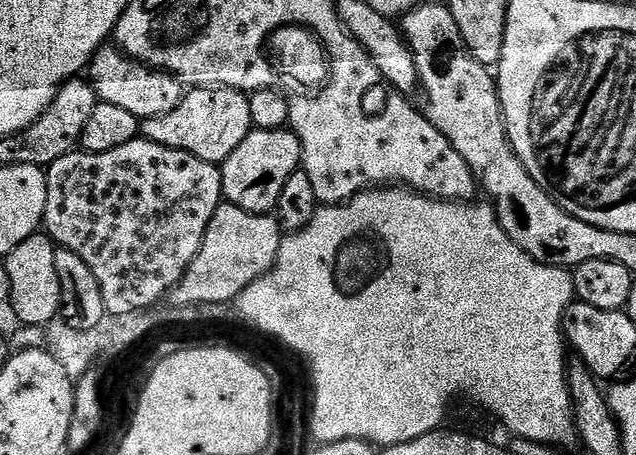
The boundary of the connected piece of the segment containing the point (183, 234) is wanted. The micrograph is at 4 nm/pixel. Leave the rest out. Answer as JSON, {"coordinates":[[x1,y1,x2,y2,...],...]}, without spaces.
{"coordinates":[[144,139,123,143,123,147,115,147,115,151,103,151,102,153,74,151,63,155,63,159,55,159,55,163,47,166,45,182,47,183,47,207,43,222,44,232,49,234,54,245,67,251,75,251,75,255,79,255,79,259,83,259,83,263,87,263,87,267,91,267,95,279,99,279,99,291,103,291,105,312,111,316,152,310,157,307,153,305,159,304,164,297,166,300,172,294,177,284,183,279,185,272,191,267,195,255,199,255,199,247,203,243,205,232,211,223,211,215,215,215,215,211,223,203,221,170,214,162,199,159,182,149,163,147,159,143]]}

